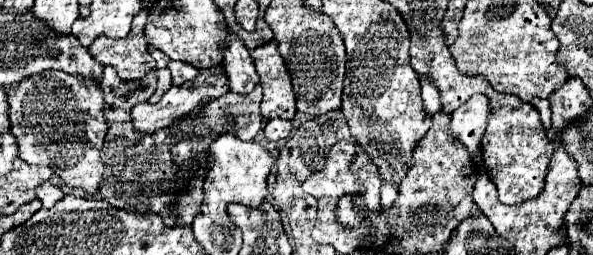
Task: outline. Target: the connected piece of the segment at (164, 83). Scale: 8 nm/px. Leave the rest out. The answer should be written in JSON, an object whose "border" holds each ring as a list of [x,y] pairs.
{"border":[[[158,69],[158,87],[156,87],[156,93],[150,97],[150,103],[156,103],[170,87],[172,87],[170,71],[168,69]]]}

